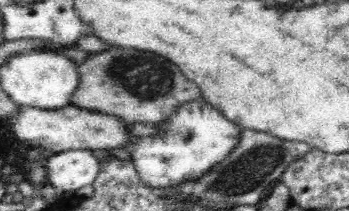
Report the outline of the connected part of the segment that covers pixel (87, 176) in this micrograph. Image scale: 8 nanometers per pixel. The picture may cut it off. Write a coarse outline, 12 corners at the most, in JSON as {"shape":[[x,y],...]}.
{"shape":[[92,150],[50,156],[46,183],[74,192],[94,182],[100,160]]}

